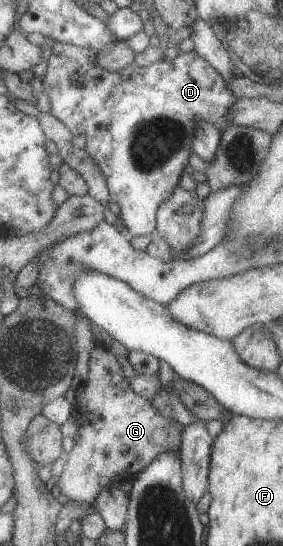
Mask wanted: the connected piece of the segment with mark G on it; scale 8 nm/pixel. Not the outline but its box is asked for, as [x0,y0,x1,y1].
[56,340,185,504]

